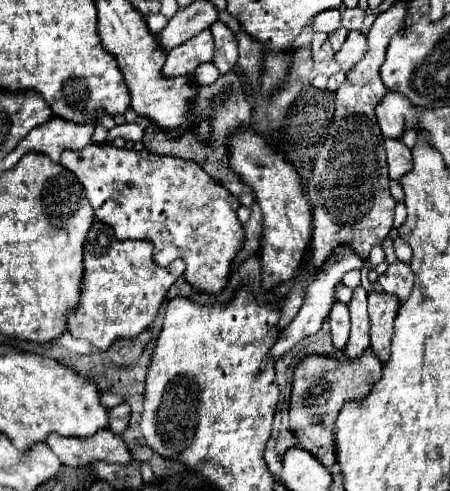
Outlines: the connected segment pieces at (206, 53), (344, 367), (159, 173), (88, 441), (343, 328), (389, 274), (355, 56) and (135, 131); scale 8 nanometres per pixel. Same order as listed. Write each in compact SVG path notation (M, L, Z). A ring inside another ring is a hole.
M204 29L196 37L184 41L184 45L178 45L168 53L164 75L166 77L180 77L180 75L192 75L194 69L200 63L212 61L214 57L214 41L210 29Z
M372 349L356 359L336 359L336 357L306 357L294 371L292 397L290 397L290 429L296 429L296 437L312 425L312 421L304 421L304 417L316 417L320 425L324 425L324 417L338 417L342 405L346 401L362 401L364 395L370 393L372 385L380 379L382 363L374 357Z
M106 143L88 145L82 151L64 151L60 163L78 177L86 189L86 197L96 219L110 225L120 241L140 239L154 243L154 263L160 267L170 265L174 259L182 259L186 263L184 279L200 293L220 295L220 291L228 285L230 265L246 239L244 227L236 215L240 203L222 185L212 181L212 177L208 177L208 173L204 173L196 163L180 157L146 153L146 149L116 149Z
M100 429L92 437L60 437L50 435L48 447L60 457L64 465L82 467L96 461L128 465L132 461L130 449L124 439L110 429Z
M340 301L334 303L332 311L330 311L330 335L332 335L332 343L338 351L344 351L344 345L348 343L348 333L350 333L350 313L348 307Z
M394 263L388 267L388 271L384 275L378 277L378 283L382 285L384 293L392 293L400 299L400 303L404 303L408 299L408 293L412 291L414 285L414 275L408 263Z
M350 31L348 33L342 49L334 53L334 59L338 61L338 65L342 67L344 73L350 71L364 57L366 45L368 45L368 41L366 41L364 33L360 33L360 31Z
M124 123L124 125L116 127L116 129L110 129L106 143L112 143L116 137L124 137L126 141L136 143L136 141L140 141L144 137L144 129L138 123Z

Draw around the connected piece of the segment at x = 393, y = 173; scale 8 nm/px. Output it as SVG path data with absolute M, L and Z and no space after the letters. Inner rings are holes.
M386 139L386 153L388 153L390 179L400 181L406 173L412 171L412 153L402 141Z

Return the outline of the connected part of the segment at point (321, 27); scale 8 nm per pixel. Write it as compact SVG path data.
M326 9L326 11L320 11L310 23L312 23L314 31L332 33L340 27L340 13L338 13L338 9Z

